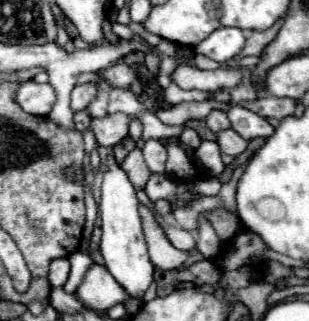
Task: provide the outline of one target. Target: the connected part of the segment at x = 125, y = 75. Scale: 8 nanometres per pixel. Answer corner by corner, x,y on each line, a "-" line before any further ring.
118,62
116,66
108,68
104,74
98,74
100,78
104,78
110,86
118,86
118,88
130,88
132,80
136,78
136,72
124,64
124,62

